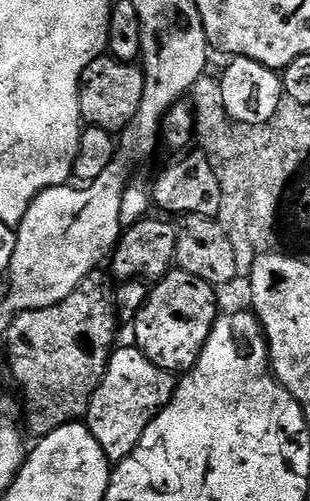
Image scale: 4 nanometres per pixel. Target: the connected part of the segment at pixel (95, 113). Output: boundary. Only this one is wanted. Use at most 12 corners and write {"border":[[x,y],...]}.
{"border":[[109,54],[84,70],[83,121],[121,134],[140,110],[146,74]]}

